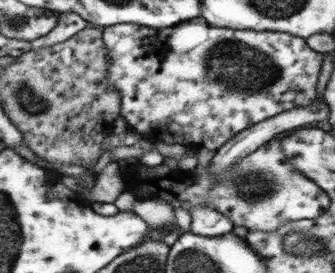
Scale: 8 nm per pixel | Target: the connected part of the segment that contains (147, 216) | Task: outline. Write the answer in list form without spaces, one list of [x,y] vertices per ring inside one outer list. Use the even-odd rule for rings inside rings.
[[[162,199],[136,200],[133,213],[149,226],[150,231],[165,233],[176,229],[177,220],[172,205],[168,201],[162,201]]]

